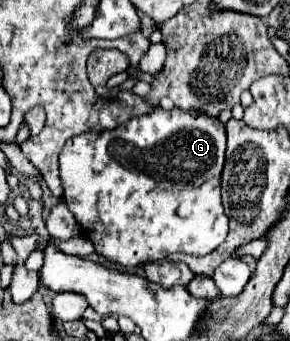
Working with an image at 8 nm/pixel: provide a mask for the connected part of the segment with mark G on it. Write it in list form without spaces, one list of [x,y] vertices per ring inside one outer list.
[[[158,106],[150,114],[144,114],[140,118],[130,118],[128,122],[124,122],[124,126],[116,126],[116,130],[84,132],[80,136],[70,138],[60,152],[60,178],[62,178],[62,188],[64,188],[64,198],[66,198],[68,210],[74,214],[76,222],[82,228],[82,234],[94,244],[96,254],[102,256],[106,264],[130,270],[130,268],[144,266],[148,262],[164,260],[168,254],[174,254],[174,252],[204,256],[204,254],[216,250],[228,234],[228,216],[224,214],[224,206],[222,206],[222,198],[220,198],[220,174],[224,168],[224,150],[226,150],[226,130],[218,118],[210,118],[210,116],[198,114],[198,112],[184,112],[178,108],[164,110]]]

